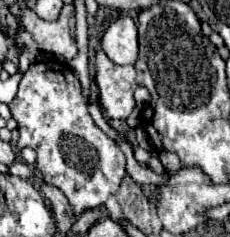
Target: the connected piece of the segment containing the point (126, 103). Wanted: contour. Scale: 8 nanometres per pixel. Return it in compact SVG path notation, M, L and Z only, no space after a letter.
M102 47L94 49L94 73L100 89L100 105L110 119L126 119L134 109L136 69L112 63Z

